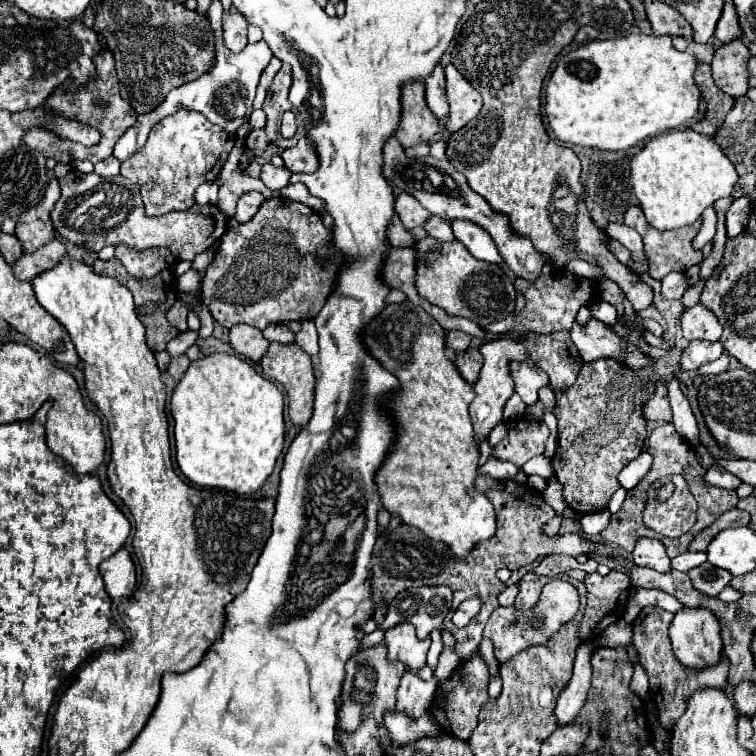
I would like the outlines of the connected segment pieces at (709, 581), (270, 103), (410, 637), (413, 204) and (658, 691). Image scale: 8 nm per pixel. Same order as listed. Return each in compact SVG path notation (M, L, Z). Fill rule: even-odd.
M704 563L704 565L698 565L696 569L690 569L688 577L692 581L692 587L700 589L700 593L710 595L710 597L716 597L732 579L728 571L714 567L710 563Z
M282 63L272 85L268 87L268 95L266 95L266 101L264 101L264 107L262 107L268 113L266 135L268 135L270 143L280 147L282 151L288 149L288 147L294 147L298 143L298 137L284 139L280 135L280 117L282 117L284 109L292 109L292 105L288 101L290 85L292 85L292 67L288 63Z
M400 623L388 629L386 645L388 645L388 661L402 661L410 671L418 671L426 665L430 637L418 639L410 623Z
M398 193L398 195L396 195L396 205L394 205L394 209L396 209L396 213L398 213L402 225L404 225L408 231L414 229L414 227L424 225L426 217L430 215L416 199L414 199L412 195L408 195L408 193Z
M644 607L640 611L640 615L636 617L636 621L632 623L632 645L638 651L638 659L640 665L644 667L648 681L650 681L650 695L658 707L658 723L662 729L670 731L672 725L678 721L678 717L684 713L688 699L696 693L696 689L706 689L706 687L714 687L714 689L722 689L726 685L726 677L728 677L728 661L726 657L722 657L720 667L708 667L702 673L694 669L684 669L676 657L672 655L672 645L668 639L668 627L672 621L672 613L660 609L660 607Z

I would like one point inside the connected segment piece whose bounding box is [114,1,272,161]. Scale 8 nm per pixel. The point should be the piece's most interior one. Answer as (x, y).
(225, 95)

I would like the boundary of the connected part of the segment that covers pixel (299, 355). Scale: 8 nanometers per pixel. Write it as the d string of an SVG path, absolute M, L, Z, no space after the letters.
M270 343L268 353L262 357L262 371L264 375L276 379L288 393L288 413L294 425L304 427L310 417L312 417L312 405L314 405L314 385L316 385L316 377L312 371L312 361L310 355L304 353L300 347L296 347L294 343L288 345L280 345L280 343Z

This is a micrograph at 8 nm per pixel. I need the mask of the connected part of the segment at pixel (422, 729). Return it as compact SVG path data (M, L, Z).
M388 711L388 713L384 713L384 727L390 731L394 745L414 743L414 741L428 737L428 735L442 735L438 725L428 715L430 713L424 713L418 721L412 721L404 713Z

